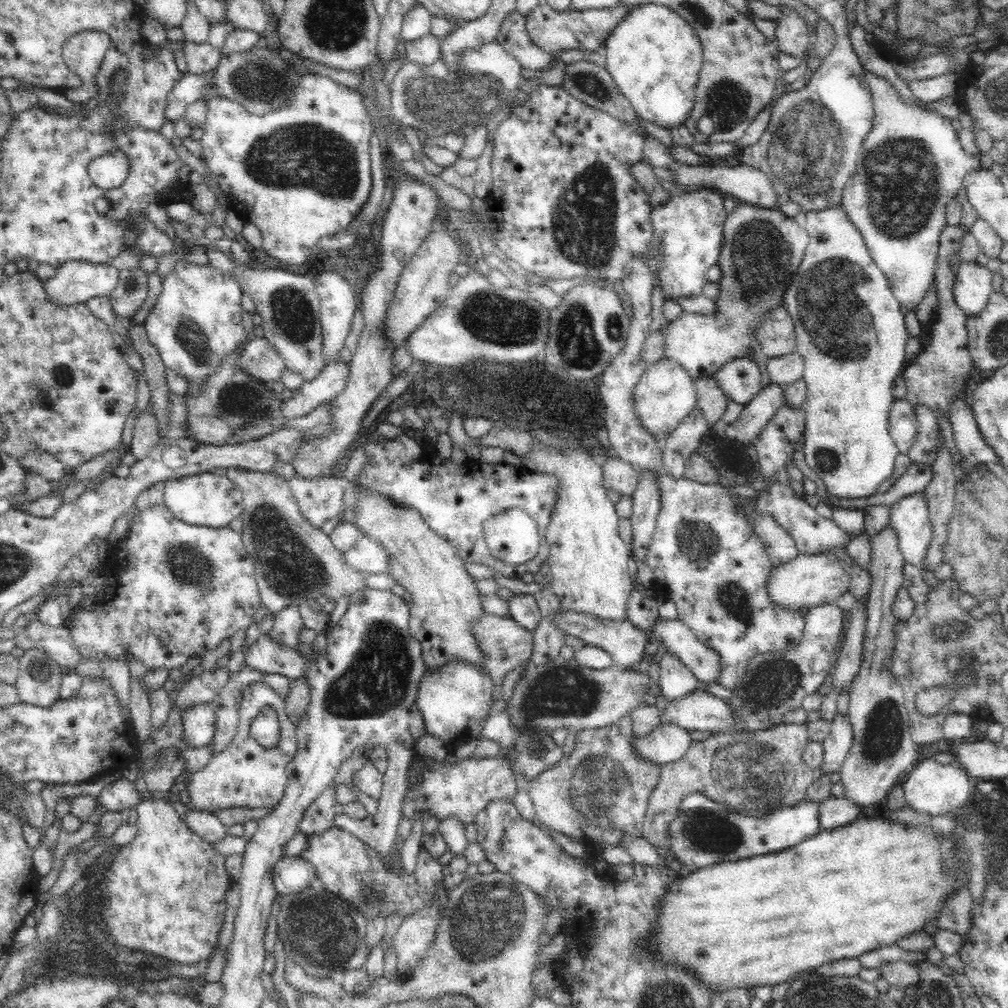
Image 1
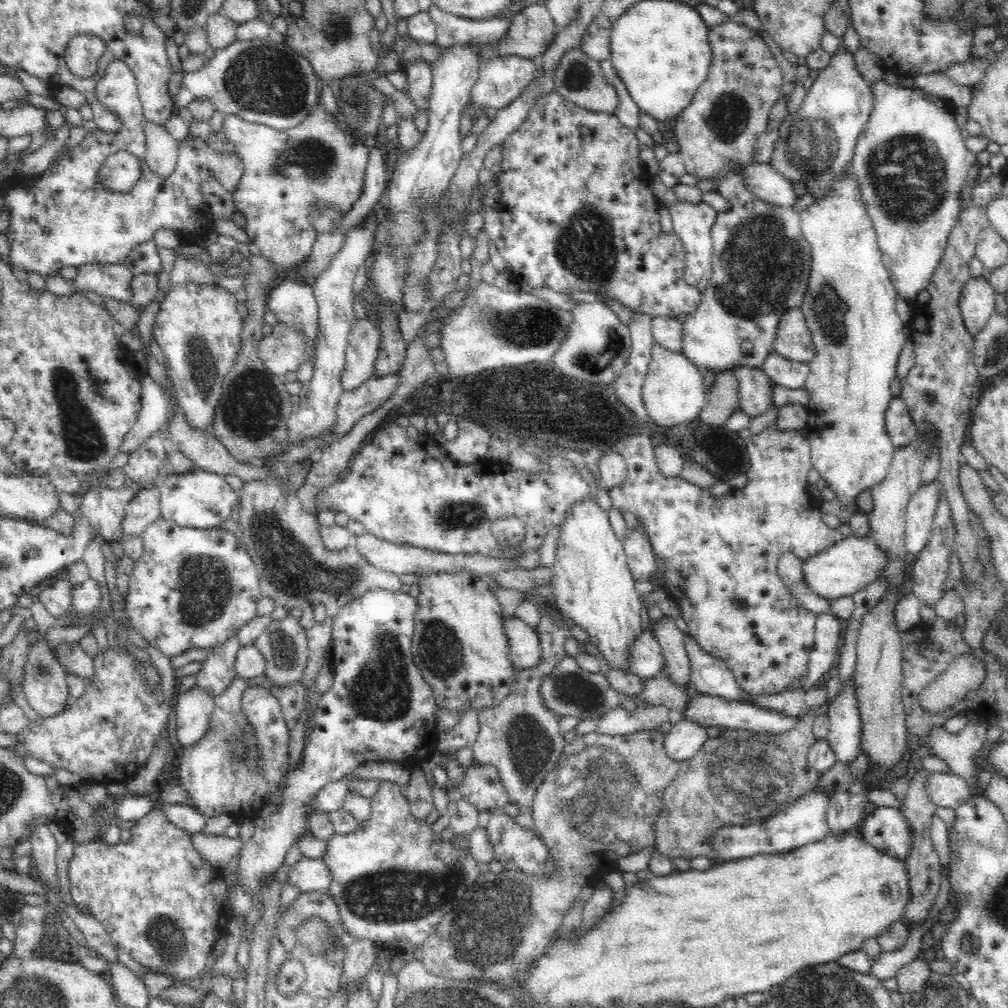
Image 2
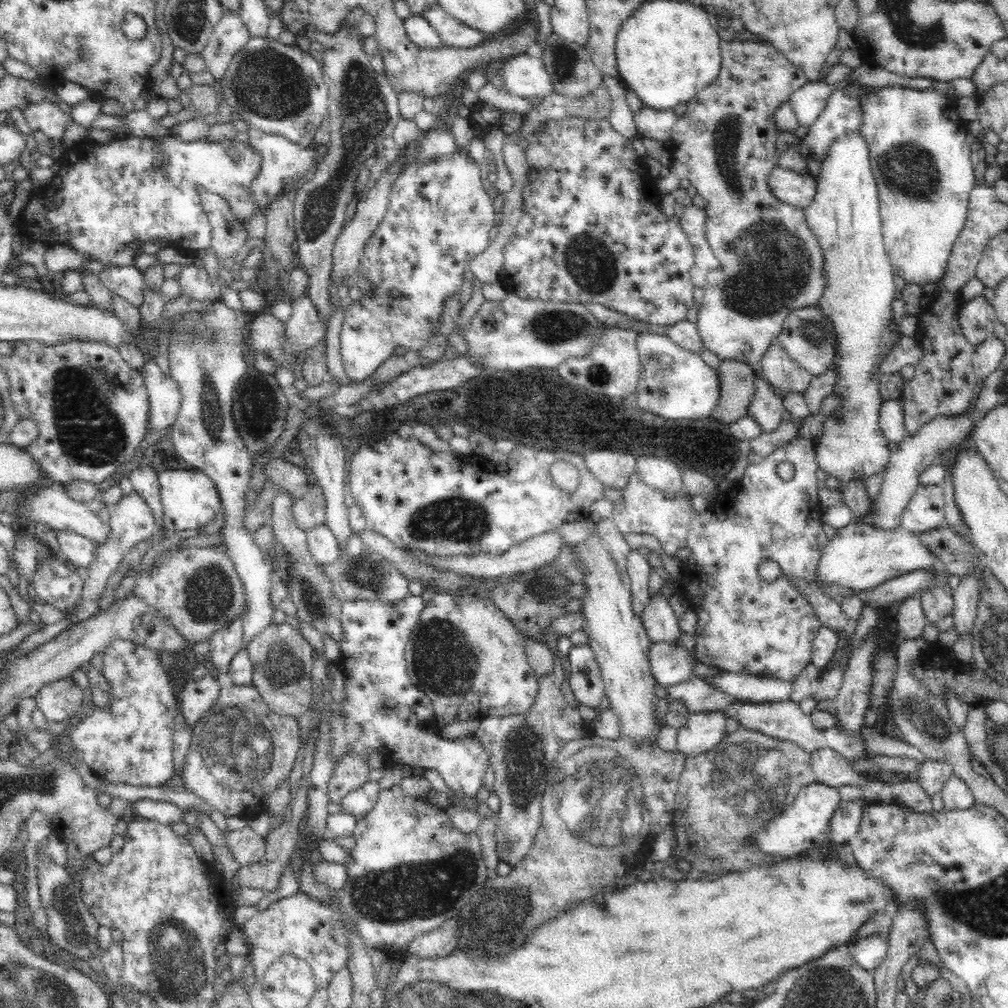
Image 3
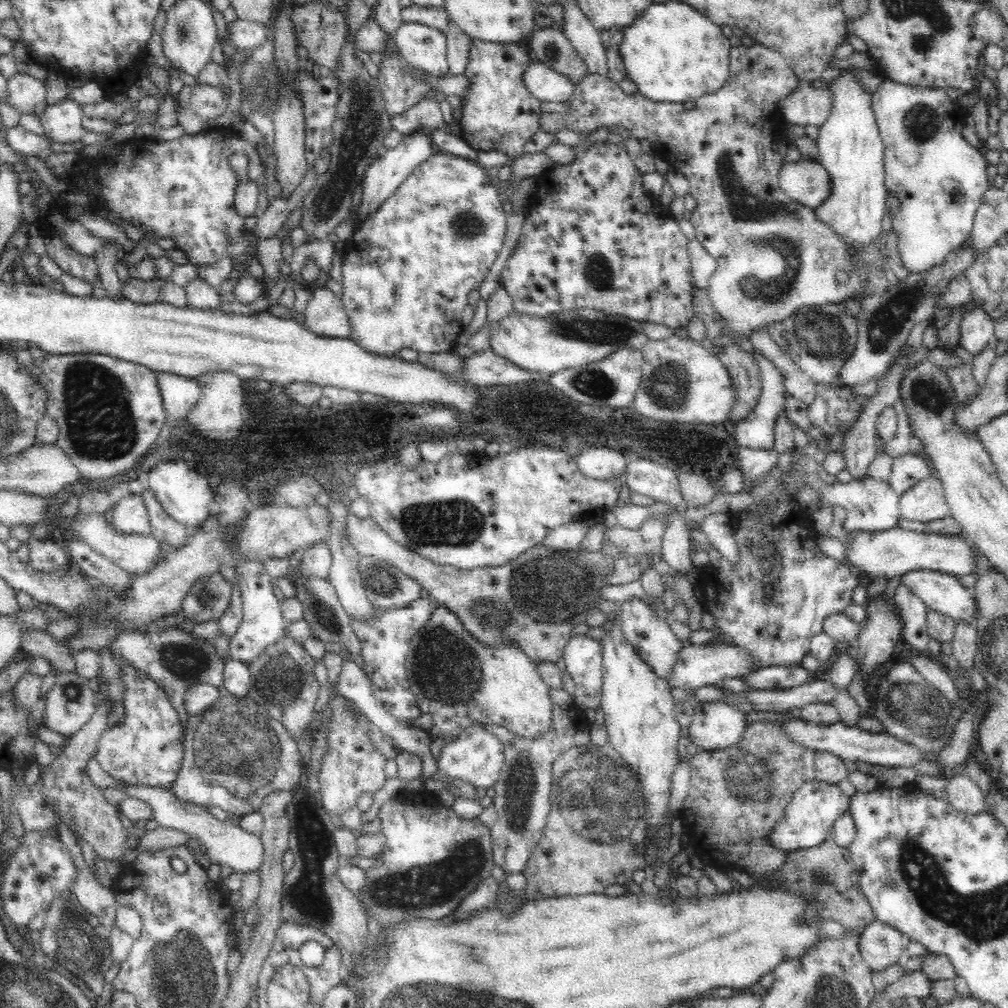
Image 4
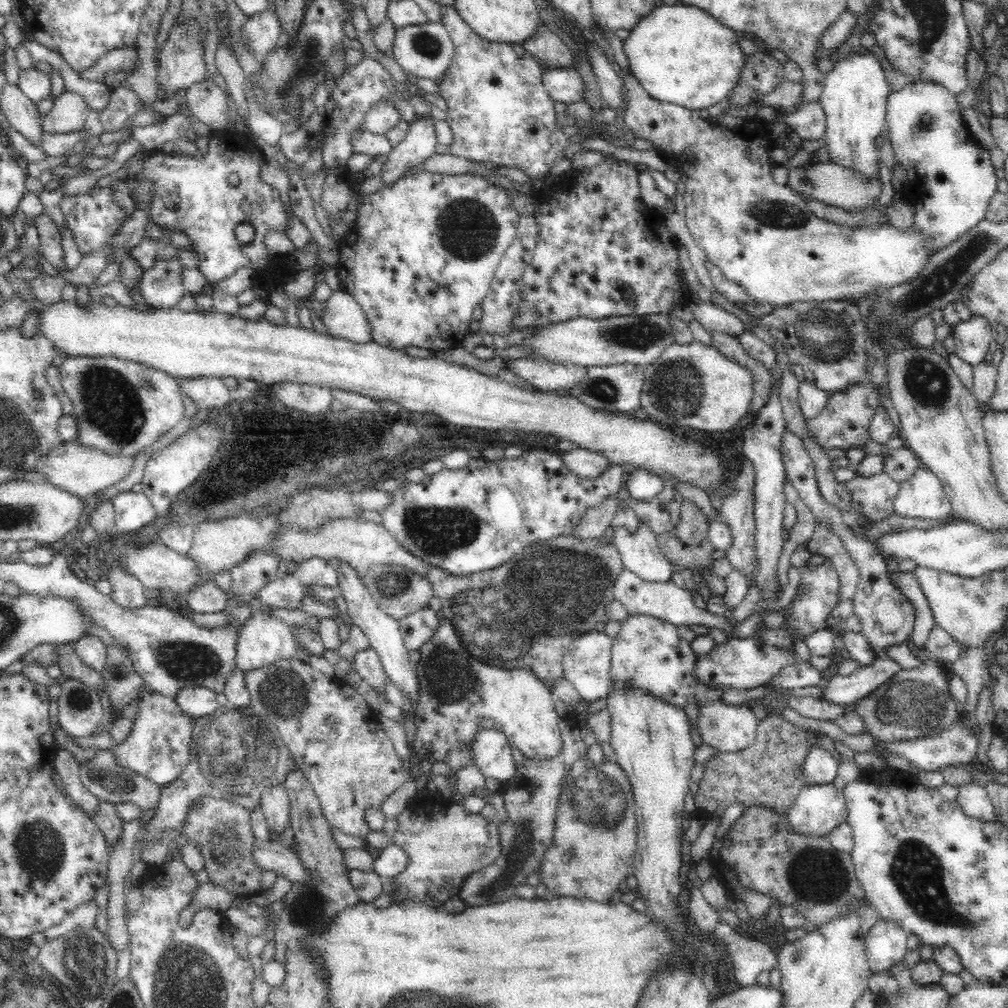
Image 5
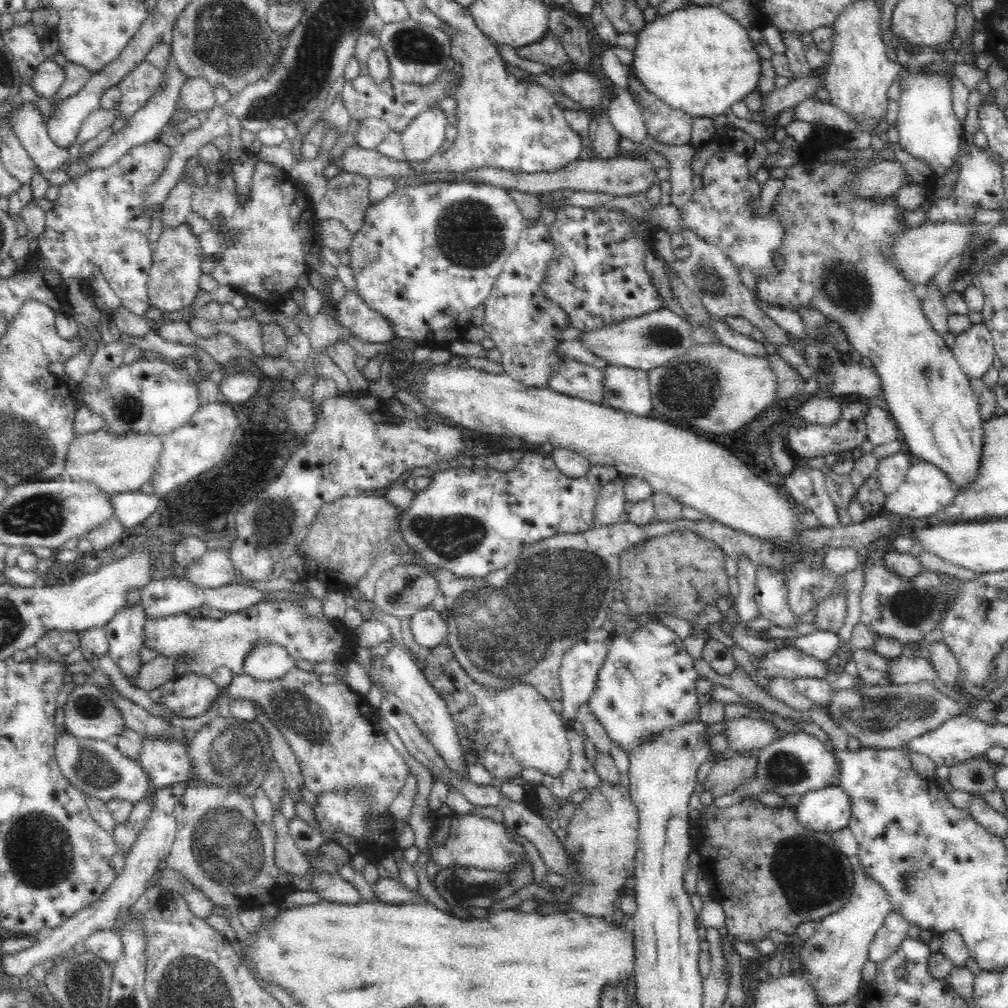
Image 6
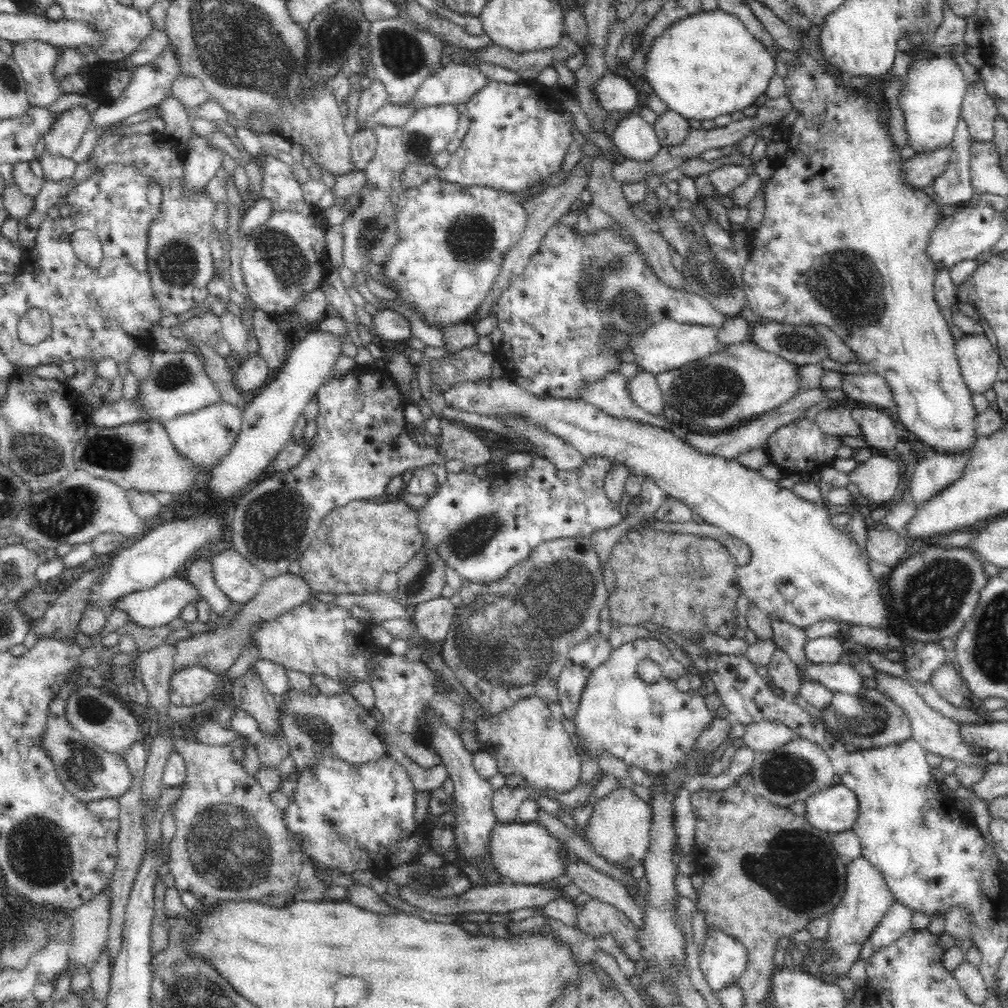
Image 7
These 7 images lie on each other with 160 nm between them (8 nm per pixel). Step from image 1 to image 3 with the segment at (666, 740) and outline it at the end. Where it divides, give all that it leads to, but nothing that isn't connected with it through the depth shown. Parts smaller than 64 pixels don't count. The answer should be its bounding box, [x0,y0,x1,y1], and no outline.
[677,711,728,757]

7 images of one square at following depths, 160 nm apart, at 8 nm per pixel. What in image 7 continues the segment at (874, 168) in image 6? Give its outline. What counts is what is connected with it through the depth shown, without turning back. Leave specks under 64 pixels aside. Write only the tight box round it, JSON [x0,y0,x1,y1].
[903,146,954,189]

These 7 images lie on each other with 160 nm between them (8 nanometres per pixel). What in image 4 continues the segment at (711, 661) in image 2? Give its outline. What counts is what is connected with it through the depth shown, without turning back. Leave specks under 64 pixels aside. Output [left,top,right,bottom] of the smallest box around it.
[745,665,810,689]

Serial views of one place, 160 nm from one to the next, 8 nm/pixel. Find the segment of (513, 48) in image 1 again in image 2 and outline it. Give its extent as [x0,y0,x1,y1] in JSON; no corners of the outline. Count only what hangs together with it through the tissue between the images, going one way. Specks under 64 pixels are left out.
[428,4,514,48]

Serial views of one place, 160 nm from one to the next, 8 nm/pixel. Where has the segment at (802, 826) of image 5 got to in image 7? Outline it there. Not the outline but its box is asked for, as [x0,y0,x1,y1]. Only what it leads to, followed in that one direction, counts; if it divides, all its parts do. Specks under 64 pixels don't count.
[805,783,859,834]

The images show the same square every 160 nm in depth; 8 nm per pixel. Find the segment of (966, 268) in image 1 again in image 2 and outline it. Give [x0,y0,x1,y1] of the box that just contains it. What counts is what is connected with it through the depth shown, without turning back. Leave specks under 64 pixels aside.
[958,275,995,336]

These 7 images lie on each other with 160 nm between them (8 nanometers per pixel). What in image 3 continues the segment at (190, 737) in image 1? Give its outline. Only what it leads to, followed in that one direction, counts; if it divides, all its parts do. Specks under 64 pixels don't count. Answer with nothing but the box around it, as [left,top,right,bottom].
[181,674,219,727]

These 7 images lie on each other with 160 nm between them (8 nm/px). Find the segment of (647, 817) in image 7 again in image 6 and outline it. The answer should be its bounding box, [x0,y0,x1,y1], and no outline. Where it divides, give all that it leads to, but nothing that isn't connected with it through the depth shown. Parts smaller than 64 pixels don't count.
[564,781,639,919]

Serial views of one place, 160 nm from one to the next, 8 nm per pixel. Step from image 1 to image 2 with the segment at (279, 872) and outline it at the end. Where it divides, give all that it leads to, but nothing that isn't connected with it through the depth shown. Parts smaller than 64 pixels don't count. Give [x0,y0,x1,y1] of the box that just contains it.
[286,857,330,894]

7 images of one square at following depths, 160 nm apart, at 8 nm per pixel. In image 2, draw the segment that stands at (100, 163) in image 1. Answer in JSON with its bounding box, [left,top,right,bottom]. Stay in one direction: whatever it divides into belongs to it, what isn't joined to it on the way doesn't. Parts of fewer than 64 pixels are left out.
[97,150,141,192]

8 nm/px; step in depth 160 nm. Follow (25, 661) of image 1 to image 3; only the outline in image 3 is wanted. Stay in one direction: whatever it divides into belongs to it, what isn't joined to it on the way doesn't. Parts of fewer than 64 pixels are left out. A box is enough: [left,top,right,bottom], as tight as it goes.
[35,677,84,722]

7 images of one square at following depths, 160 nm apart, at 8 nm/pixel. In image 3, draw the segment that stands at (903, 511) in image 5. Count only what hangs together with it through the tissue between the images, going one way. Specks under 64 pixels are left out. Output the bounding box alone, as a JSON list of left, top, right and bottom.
[900,484,945,535]

